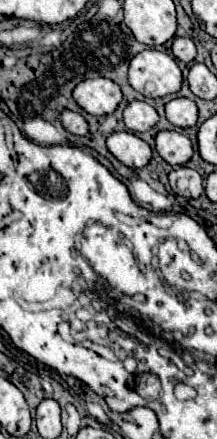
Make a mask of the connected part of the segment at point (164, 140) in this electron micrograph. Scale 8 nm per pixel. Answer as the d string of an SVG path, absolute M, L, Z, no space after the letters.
M160 130L156 136L156 150L170 166L184 166L194 154L192 142L176 130Z

